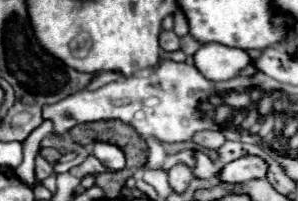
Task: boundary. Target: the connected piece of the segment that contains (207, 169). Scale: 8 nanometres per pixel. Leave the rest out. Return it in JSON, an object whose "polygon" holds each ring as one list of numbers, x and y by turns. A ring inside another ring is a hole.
{"polygon":[[197,151,195,159,197,159,197,167,193,169,193,173,195,173,197,177,201,177,201,179,217,177,217,173,221,171,221,169,219,169,219,165,215,165,215,163,205,155,205,153,199,153,199,151]]}

